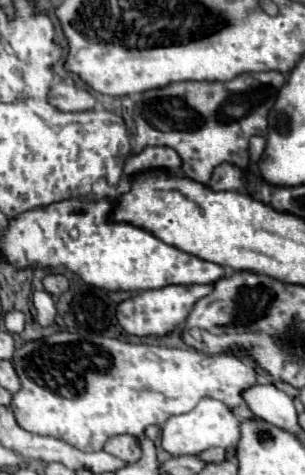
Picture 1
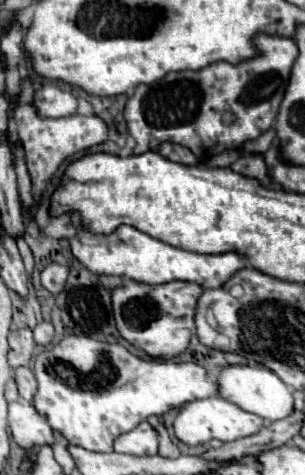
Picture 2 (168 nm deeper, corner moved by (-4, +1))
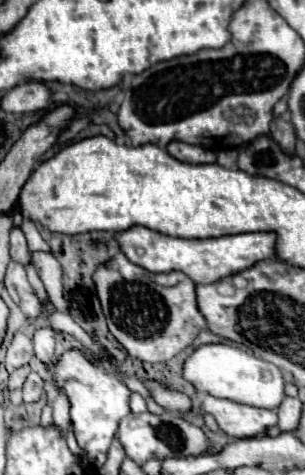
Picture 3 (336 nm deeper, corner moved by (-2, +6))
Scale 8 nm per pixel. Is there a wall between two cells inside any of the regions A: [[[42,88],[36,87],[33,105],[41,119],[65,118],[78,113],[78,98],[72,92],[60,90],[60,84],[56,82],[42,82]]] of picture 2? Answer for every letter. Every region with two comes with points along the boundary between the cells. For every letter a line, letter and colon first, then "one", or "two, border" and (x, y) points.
A: one

